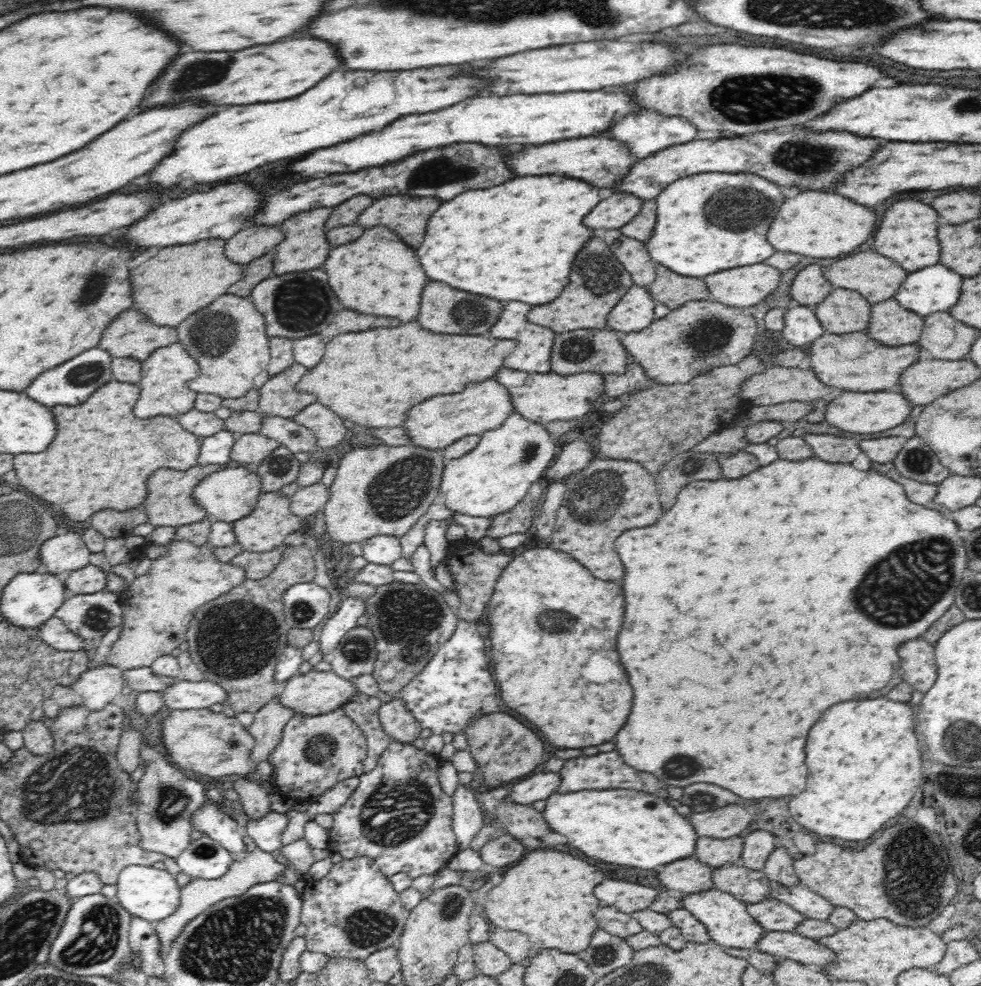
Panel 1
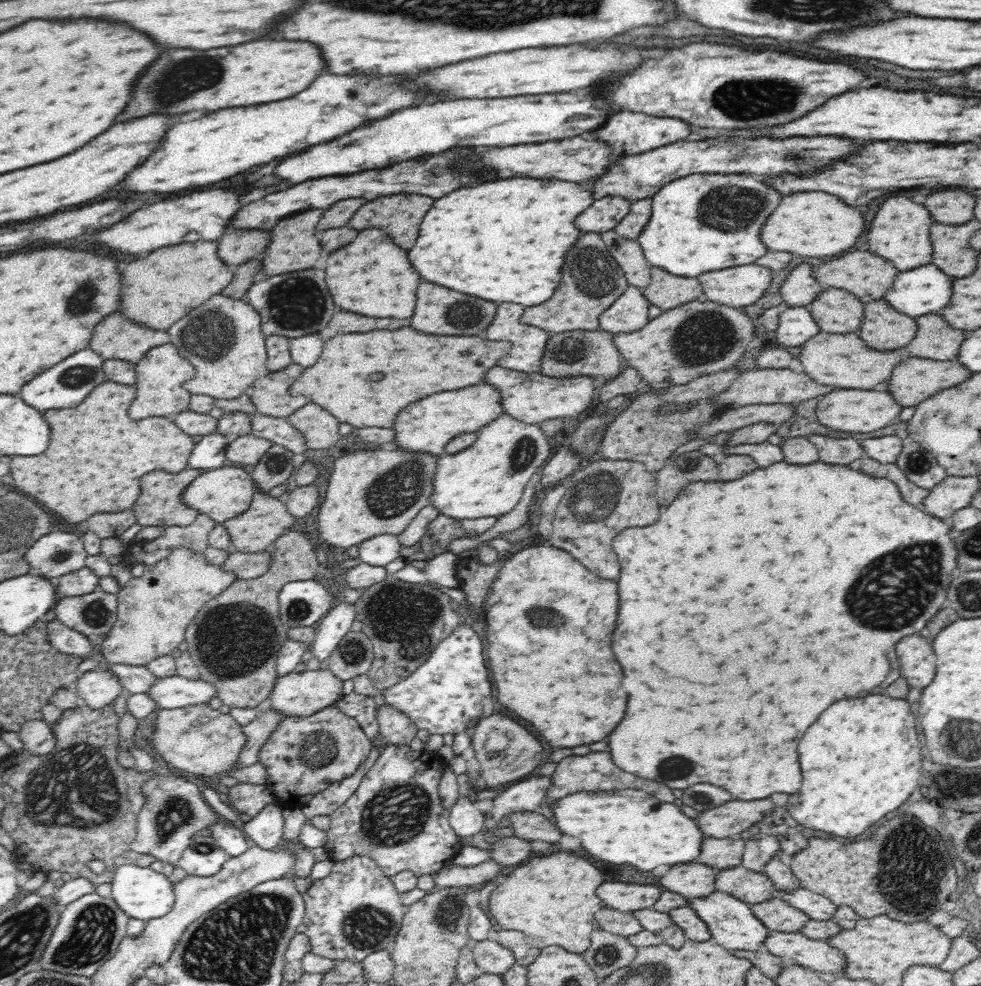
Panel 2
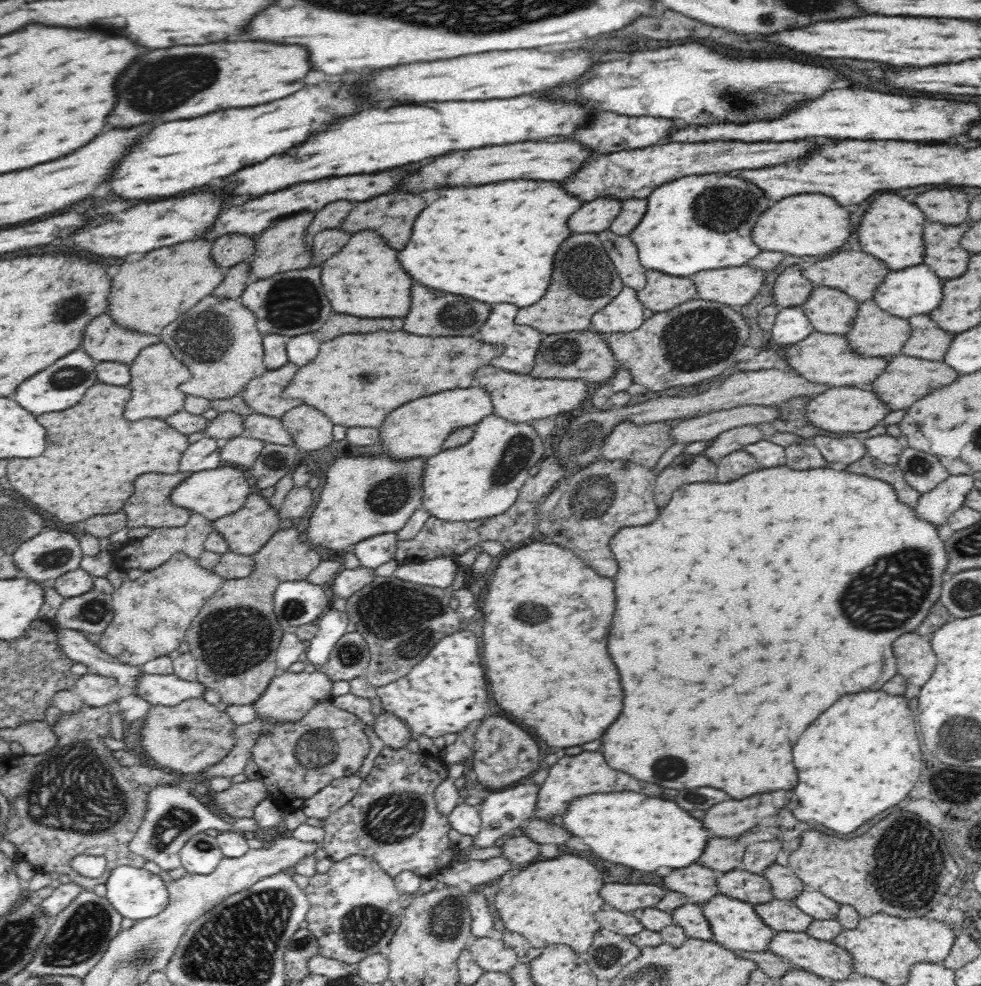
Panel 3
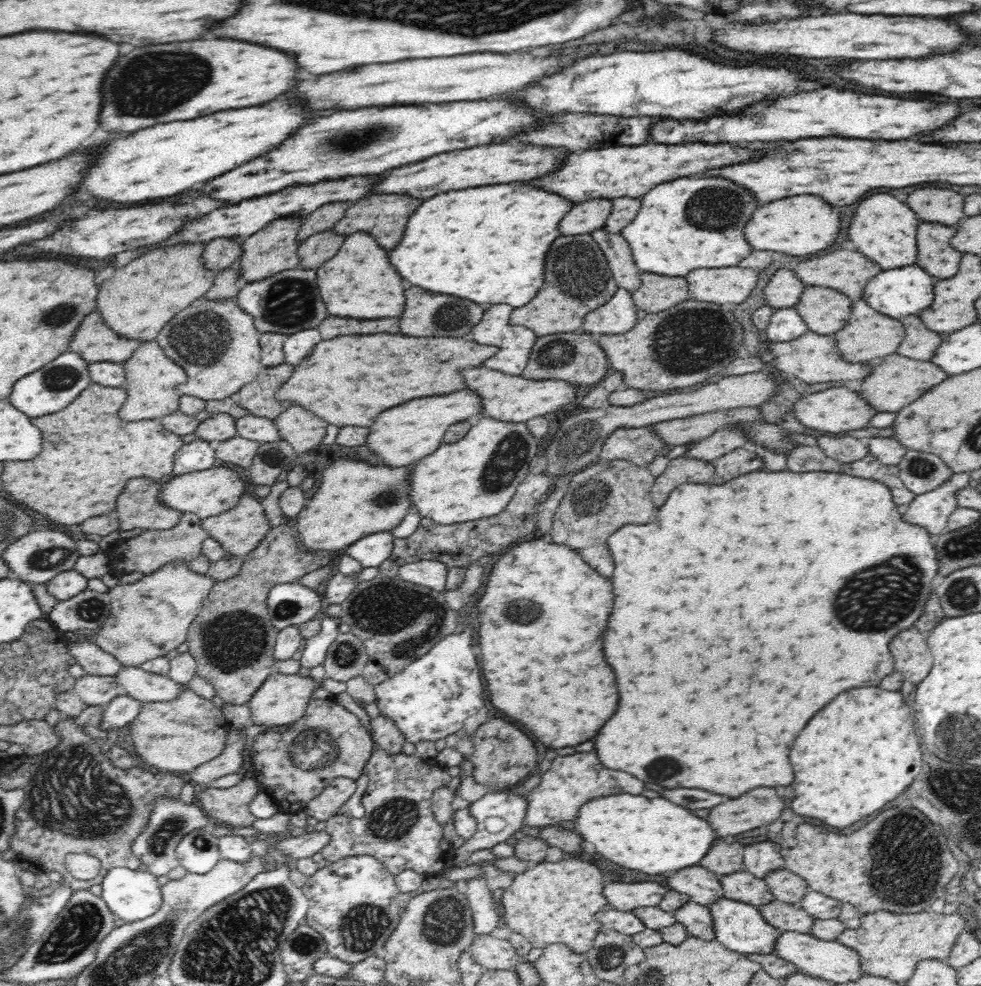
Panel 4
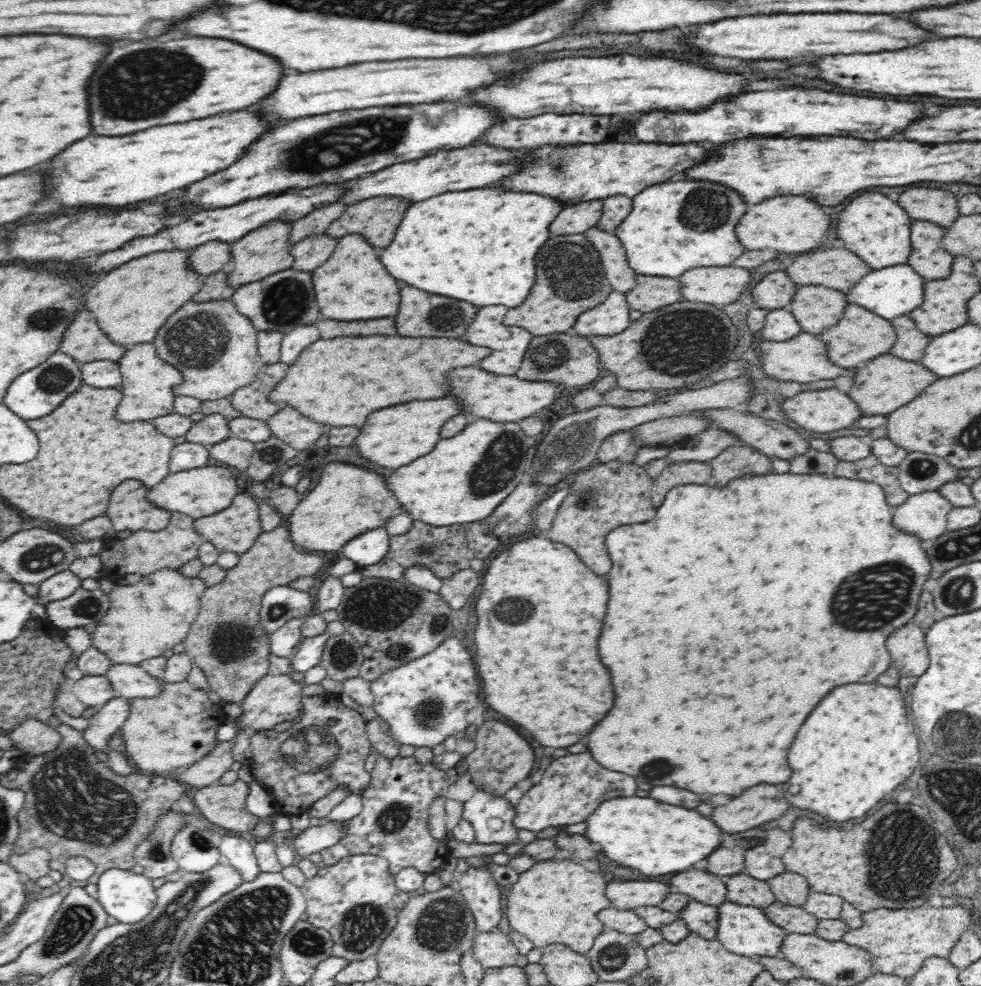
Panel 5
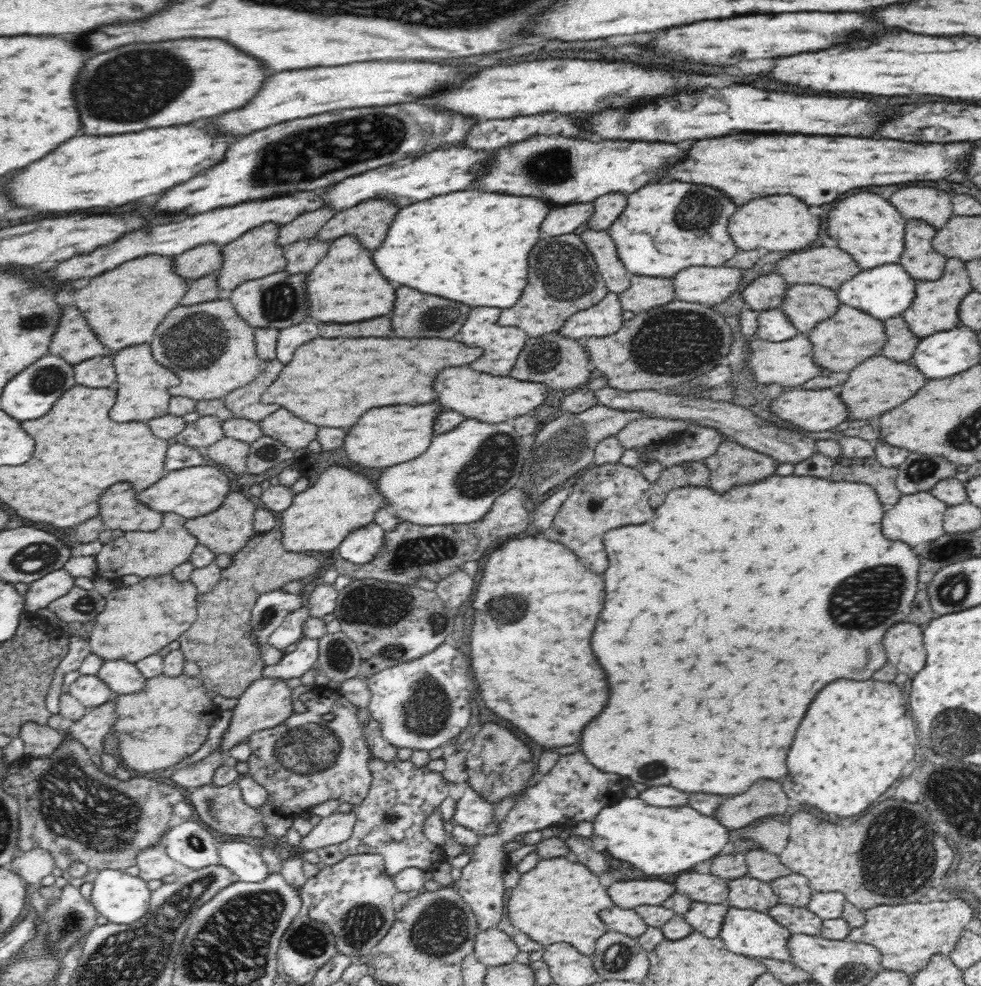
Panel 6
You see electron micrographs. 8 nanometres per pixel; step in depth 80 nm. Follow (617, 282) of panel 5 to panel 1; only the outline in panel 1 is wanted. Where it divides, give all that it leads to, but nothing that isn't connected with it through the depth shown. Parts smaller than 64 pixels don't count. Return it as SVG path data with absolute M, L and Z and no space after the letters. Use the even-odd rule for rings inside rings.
M606 230L604 240L618 262L630 273L634 285L648 288L656 280L655 262L644 242L622 234L621 230Z

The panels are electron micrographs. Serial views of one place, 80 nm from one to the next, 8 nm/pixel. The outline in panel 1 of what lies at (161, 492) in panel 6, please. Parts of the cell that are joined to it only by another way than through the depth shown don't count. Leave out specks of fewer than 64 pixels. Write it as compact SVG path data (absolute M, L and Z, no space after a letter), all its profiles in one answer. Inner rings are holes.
M228 467L205 476L195 487L193 499L216 521L235 523L251 514L263 493L261 478L244 467Z

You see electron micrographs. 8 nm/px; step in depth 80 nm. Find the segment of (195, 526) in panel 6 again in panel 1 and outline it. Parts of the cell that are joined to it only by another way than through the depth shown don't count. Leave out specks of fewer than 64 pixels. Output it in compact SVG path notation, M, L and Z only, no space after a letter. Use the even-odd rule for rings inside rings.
M280 491L263 492L259 496L256 508L250 515L233 523L233 529L237 542L245 551L264 553L283 546L288 535L302 530L302 520L303 517L292 512L290 497L282 495Z

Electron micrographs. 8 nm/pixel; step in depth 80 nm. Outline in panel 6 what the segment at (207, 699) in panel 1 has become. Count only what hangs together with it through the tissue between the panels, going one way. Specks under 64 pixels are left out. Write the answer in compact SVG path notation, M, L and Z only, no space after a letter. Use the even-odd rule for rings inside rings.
M108 660L104 662L97 674L114 693L115 696L128 696L146 692L148 679L130 662L124 660Z

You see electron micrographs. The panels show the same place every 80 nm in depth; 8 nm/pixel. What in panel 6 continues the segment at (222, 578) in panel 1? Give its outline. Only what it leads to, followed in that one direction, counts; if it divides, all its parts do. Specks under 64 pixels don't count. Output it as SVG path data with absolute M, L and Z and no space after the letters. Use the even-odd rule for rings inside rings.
M172 573L148 576L129 587L112 590L106 597L105 609L95 620L90 634L92 653L108 660L124 660L136 664L148 656L157 654L190 629L197 617L196 585L176 580Z

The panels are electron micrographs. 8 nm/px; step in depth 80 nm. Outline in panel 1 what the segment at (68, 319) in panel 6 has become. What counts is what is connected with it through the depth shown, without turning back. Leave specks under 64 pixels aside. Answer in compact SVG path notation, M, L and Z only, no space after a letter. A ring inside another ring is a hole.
M128 310L106 328L98 348L108 350L114 359L130 357L143 363L157 348L179 342L176 330L152 324L144 314Z

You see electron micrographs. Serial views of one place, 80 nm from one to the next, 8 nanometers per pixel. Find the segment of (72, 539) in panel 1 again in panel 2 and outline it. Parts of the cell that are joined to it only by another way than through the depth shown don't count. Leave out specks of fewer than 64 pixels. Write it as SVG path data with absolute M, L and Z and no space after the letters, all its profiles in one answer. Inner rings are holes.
M49 532L28 549L25 560L50 579L80 570L86 566L88 554L79 537L70 532Z

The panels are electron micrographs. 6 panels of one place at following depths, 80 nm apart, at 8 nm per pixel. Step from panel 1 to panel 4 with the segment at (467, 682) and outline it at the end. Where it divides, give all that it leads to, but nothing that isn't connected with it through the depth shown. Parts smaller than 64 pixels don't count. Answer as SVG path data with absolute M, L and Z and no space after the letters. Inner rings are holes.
M455 633L436 643L427 654L412 661L404 672L374 686L380 713L396 723L408 742L435 742L458 732L464 721L486 702L472 634Z

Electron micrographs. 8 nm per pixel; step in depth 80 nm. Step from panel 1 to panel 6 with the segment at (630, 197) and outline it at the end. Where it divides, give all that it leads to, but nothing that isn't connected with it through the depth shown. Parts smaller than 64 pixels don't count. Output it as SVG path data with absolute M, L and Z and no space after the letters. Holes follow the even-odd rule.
M594 202L576 204L574 206L560 206L548 214L548 220L544 220L542 232L546 236L562 236L586 227L592 214L594 214Z

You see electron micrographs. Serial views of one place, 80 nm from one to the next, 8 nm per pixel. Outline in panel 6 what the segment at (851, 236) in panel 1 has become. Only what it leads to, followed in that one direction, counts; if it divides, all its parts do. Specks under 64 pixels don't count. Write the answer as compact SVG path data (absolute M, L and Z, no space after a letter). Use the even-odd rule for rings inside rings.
M768 196L760 200L752 200L738 208L738 212L728 221L728 232L740 251L749 251L757 248L778 252L802 251L808 248L820 232L820 218L810 214L808 204L796 196Z

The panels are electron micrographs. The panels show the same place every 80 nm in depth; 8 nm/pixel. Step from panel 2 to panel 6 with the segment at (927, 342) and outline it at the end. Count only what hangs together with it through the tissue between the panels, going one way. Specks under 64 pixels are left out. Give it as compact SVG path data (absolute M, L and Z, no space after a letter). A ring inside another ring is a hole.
M901 315L883 321L888 340L881 352L884 356L900 362L908 362L913 357L915 348L922 340L910 330Z

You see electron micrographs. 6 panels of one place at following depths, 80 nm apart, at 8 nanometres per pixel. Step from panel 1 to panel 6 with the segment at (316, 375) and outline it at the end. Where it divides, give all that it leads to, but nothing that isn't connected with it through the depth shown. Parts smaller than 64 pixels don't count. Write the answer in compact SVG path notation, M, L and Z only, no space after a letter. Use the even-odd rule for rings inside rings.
M314 338L298 348L272 388L263 392L262 400L290 408L300 420L318 426L348 428L370 408L434 402L434 376L438 376L442 368L470 364L482 354L482 348L468 348L462 342L438 338Z

